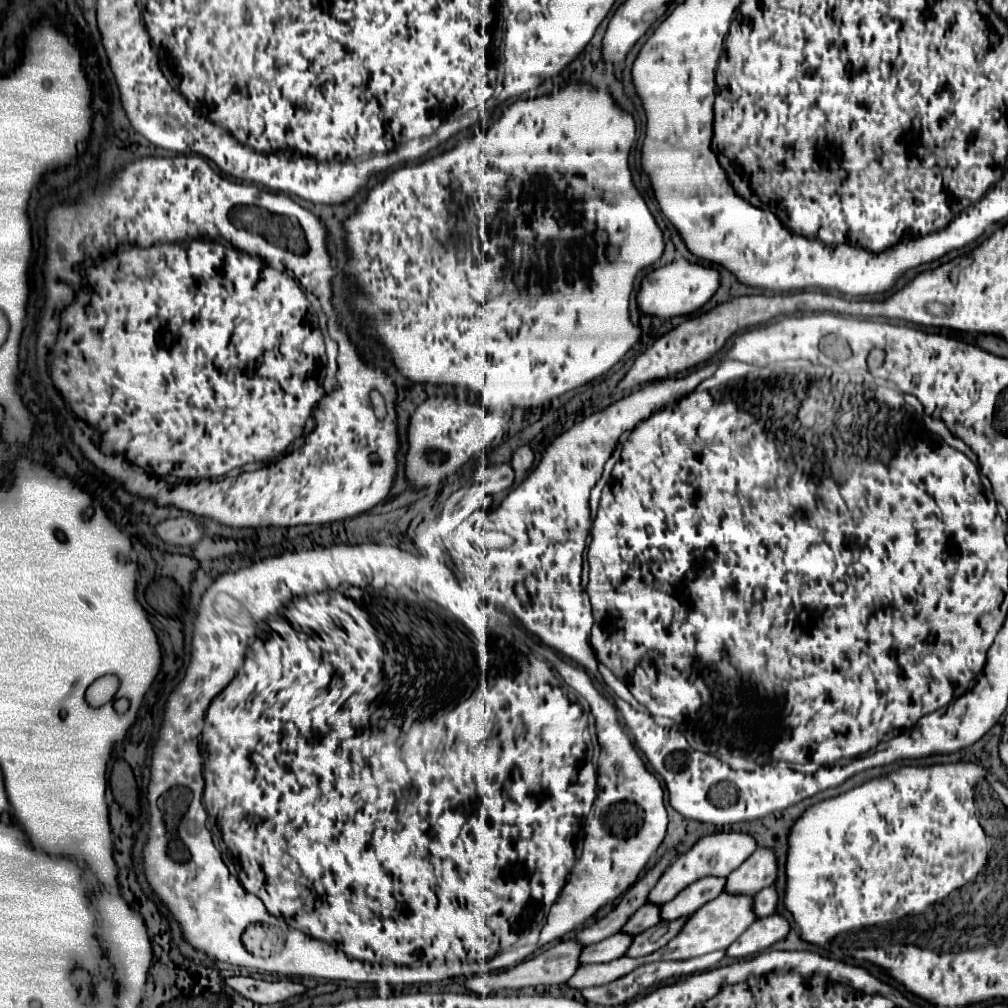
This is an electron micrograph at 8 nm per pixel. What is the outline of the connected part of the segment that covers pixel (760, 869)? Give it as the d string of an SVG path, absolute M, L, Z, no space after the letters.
M758 848L740 868L736 868L728 878L724 892L726 894L744 894L754 896L762 888L768 888L776 882L776 856L770 848Z

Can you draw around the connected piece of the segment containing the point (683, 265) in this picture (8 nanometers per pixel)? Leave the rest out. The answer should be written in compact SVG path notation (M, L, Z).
M680 258L680 260L674 260L666 266L662 266L662 268L656 268L652 272L648 272L642 278L640 290L636 294L638 308L640 308L642 314L656 316L660 320L692 314L712 298L718 284L720 284L720 276L714 268L704 268L700 264L692 264L684 258Z

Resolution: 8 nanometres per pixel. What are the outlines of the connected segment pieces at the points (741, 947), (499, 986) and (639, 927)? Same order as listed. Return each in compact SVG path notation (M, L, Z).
M778 914L760 918L752 922L752 926L734 944L726 948L726 956L734 960L742 960L742 958L760 954L766 948L770 948L774 942L782 940L788 934L788 930L790 930L788 922Z
M560 942L556 946L552 946L546 952L540 952L538 956L524 960L504 972L492 972L486 976L486 996L500 992L500 990L520 990L520 988L528 988L528 986L552 986L552 984L566 984L570 980L570 976L576 972L578 964L578 954L580 954L582 946L578 942Z
M646 904L646 906L638 908L638 910L630 916L628 924L622 926L622 932L624 932L624 934L630 934L630 936L636 936L636 934L640 934L640 932L644 932L644 930L656 926L658 922L660 922L660 906Z

